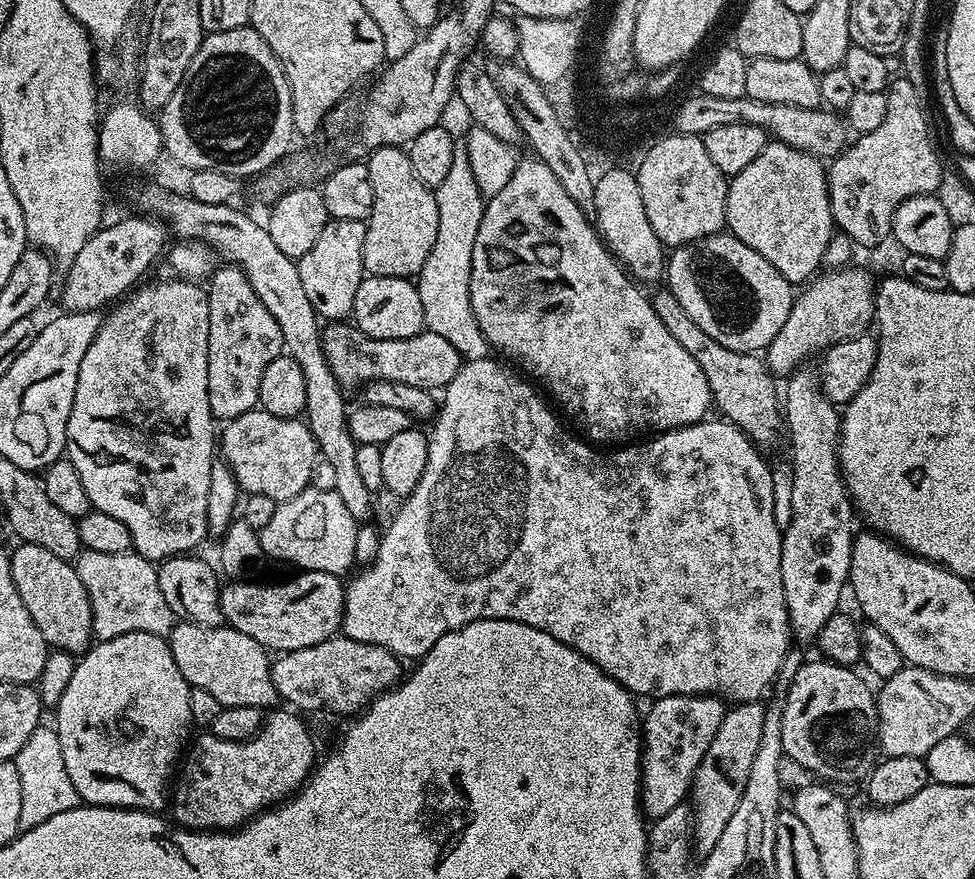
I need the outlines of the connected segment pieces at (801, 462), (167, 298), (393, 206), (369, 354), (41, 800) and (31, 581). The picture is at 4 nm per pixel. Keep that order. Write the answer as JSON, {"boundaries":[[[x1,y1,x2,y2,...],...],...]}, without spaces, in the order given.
{"boundaries":[[[801,366,787,377,788,397,782,400,782,416,786,421,786,438,792,443,790,467,793,476,791,491,790,524,782,530,782,598,786,598,788,621,791,623,793,639,799,643,811,643,820,633,820,626,841,607,840,595,846,592,850,574,852,553,852,516,854,505,840,475,840,417,837,405,830,403,820,391,820,382,815,371]],[[171,278,172,280,160,280,157,284,145,283,143,286,137,287,135,290,127,293,126,298,121,299,100,321,100,329,94,338,94,342,90,342,90,350,86,350,86,354,82,358,82,366,78,366,78,382,74,390,74,406,70,410,70,422,66,426,66,434,68,435,68,443,66,445,67,459,71,460,74,470,78,470,78,474,82,474,82,486,86,486,86,498,90,498,93,509,102,514,110,514,114,518,118,518,118,522,126,525,132,535,132,548,134,552,151,562,163,562,168,557,174,557,181,554,191,553,192,548,196,548,203,542,204,536,209,535,207,528,206,501,209,500,209,485,211,464,218,452,218,428,214,423,214,417,210,410,210,394,206,386,206,366,208,365,208,335,210,334,210,310,208,309,207,291,197,281,182,280,179,278]],[[403,147,371,149,366,163,370,170,370,186,374,186,374,210,366,221,366,242,362,250,364,271,370,276,403,276,415,277,430,258,430,249,434,246,434,238,438,238,438,202,433,189,428,188,418,174,414,174,414,166,410,166,410,158]],[[332,322,323,329,326,362,341,389,359,389,373,380,389,380,406,386,443,390,458,374,462,357,446,338,427,330,414,338,370,338,348,322]],[[41,726,26,738,26,746,18,750,14,761,18,770,18,782,22,782,22,814,20,827,27,830,46,822,46,818,54,818,54,814,62,814,62,810,74,810,81,807,82,801,78,790,74,790,74,782,70,782,70,774,66,774,66,762,62,758,62,742,58,742,55,727]],[[17,543,11,549,12,573,14,586,18,586,18,594,26,610,30,610,30,618,34,618,34,626,42,630,42,638,49,649,80,654,93,643,91,602,87,596,86,586,69,561,58,558,58,554,50,554,43,546]]]}

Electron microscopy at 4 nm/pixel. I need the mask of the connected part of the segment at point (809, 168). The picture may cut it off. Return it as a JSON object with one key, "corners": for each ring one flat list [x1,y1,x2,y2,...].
{"corners":[[765,144,762,154,746,170,729,179,726,228,750,250,758,250,794,286,813,279,834,240,825,165,808,152,794,150,794,146]]}

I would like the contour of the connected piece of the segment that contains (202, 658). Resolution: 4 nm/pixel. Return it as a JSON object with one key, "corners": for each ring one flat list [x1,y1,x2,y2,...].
{"corners":[[185,620,176,622,166,639,182,678,192,688,210,690,221,708,254,706,268,710,277,703,269,649,254,642,254,638,227,626,215,628]]}

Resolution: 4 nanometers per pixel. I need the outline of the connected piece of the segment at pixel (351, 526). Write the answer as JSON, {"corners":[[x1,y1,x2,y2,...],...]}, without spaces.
{"corners":[[309,486,302,494,277,503,274,518,258,532,262,550,273,561,285,560,293,564,293,569,343,577,344,571,354,564,358,522,350,510,346,510,336,491,316,487]]}

